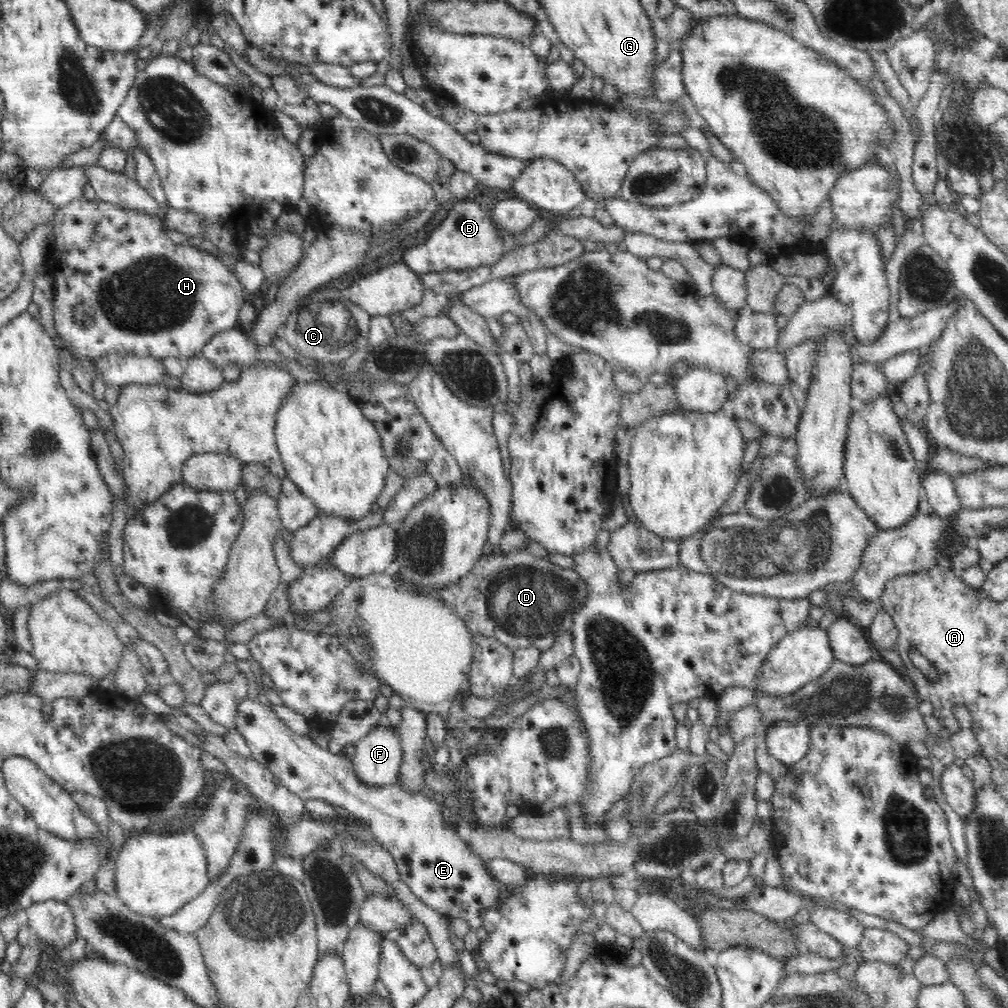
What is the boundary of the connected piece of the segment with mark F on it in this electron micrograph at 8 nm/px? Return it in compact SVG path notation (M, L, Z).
M376 725L355 744L351 763L366 785L386 786L398 782L402 755L397 729Z

